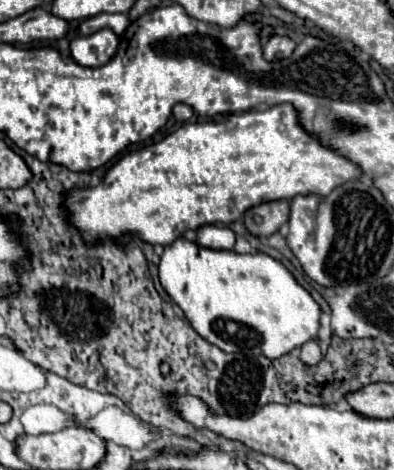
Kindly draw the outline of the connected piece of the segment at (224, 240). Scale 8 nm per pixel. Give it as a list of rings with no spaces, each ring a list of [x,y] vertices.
[[[208,224],[208,226],[200,226],[196,234],[198,234],[196,238],[198,246],[212,248],[212,250],[232,250],[234,248],[234,232],[228,226]]]

